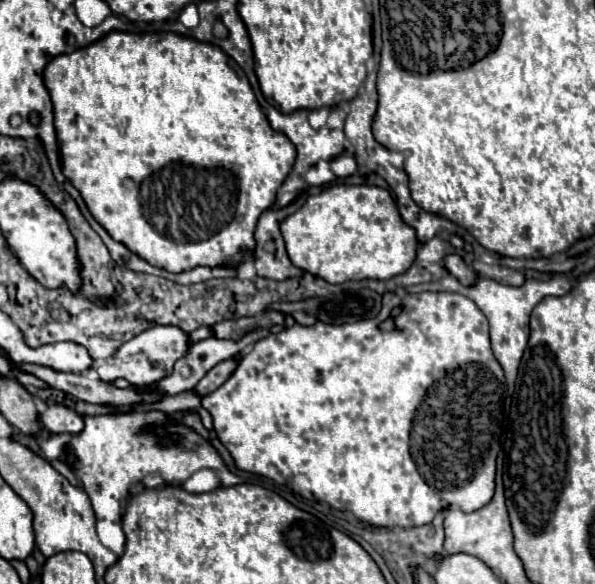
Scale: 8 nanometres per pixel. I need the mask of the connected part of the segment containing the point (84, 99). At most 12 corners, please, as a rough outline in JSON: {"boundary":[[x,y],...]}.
{"boundary":[[217,45],[43,71],[63,175],[171,273],[251,259],[295,163]]}

